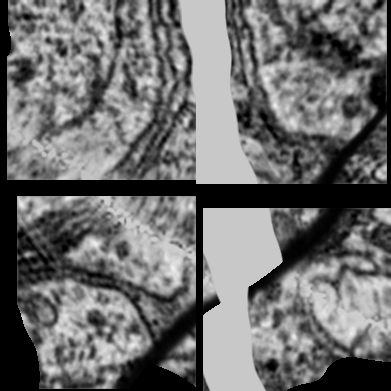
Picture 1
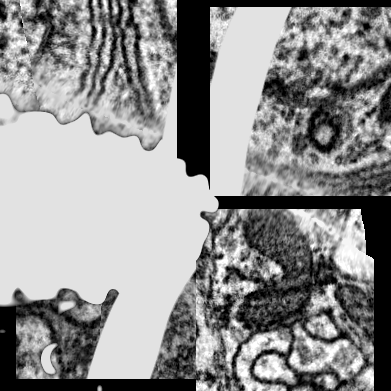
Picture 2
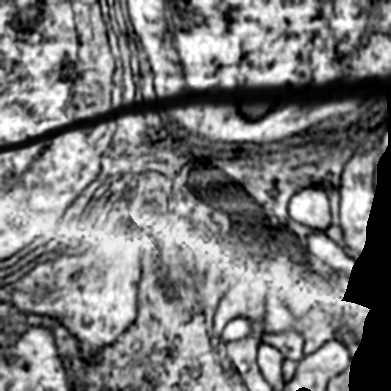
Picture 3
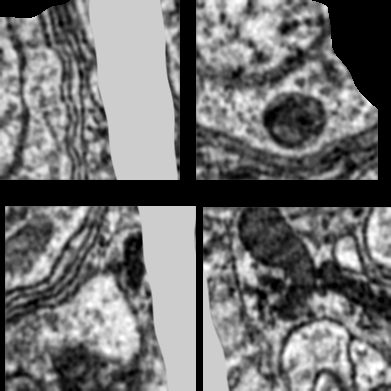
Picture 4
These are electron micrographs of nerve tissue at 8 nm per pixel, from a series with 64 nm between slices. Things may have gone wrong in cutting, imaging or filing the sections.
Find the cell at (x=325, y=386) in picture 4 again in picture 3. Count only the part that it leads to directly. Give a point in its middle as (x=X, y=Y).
(x=270, y=359)

